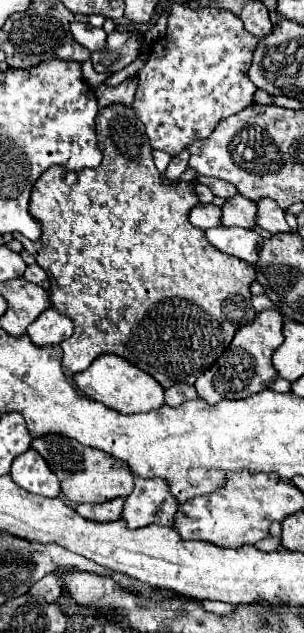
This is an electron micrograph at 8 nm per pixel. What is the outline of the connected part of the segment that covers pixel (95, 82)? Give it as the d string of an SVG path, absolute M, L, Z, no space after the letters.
M85 61L85 63L83 63L83 79L85 79L93 89L97 89L97 87L107 79L107 75L101 75L101 73L93 71L93 65L91 65L89 61Z

